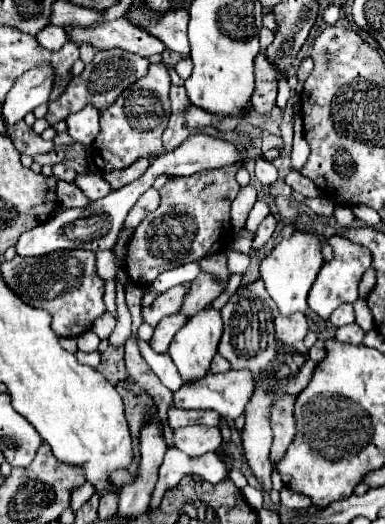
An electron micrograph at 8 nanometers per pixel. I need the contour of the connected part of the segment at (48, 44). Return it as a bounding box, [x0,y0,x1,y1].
[37,24,69,50]

